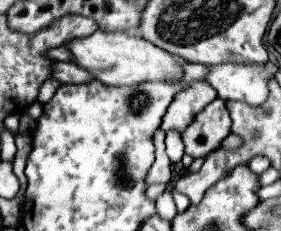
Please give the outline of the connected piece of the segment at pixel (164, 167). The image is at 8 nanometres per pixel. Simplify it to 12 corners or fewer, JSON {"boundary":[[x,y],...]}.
{"boundary":[[154,132],[156,162],[146,182],[170,180],[170,158],[164,152],[164,132]]}

